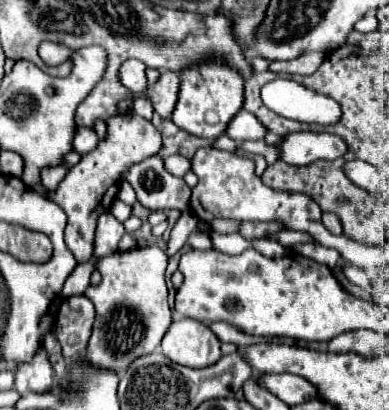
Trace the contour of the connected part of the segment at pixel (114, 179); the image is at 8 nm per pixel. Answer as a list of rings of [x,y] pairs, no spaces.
[[[137,113],[113,115],[107,119],[107,137],[99,141],[99,145],[81,157],[81,161],[67,171],[63,181],[57,185],[55,191],[45,189],[41,183],[33,185],[31,189],[45,195],[49,201],[55,201],[67,213],[67,227],[65,227],[65,241],[75,259],[85,263],[93,257],[93,237],[99,215],[107,213],[117,199],[119,185],[123,175],[129,171],[131,165],[141,163],[147,157],[153,157],[161,151],[161,135],[153,127],[151,121],[139,117]]]

